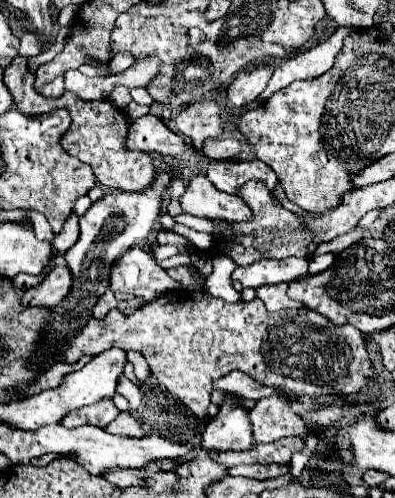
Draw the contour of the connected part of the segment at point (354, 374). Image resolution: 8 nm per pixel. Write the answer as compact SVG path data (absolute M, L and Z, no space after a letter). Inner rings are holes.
M174 290L168 292L154 302L144 304L132 316L124 316L118 308L112 308L106 318L90 318L88 326L80 332L80 338L72 342L68 354L62 360L68 364L76 364L84 354L96 356L108 348L136 350L140 352L150 366L150 372L158 378L158 382L176 398L180 398L186 408L200 420L208 420L206 410L210 406L212 382L226 376L232 370L240 370L250 378L258 380L264 386L276 390L288 390L296 396L348 396L352 392L360 392L372 384L374 370L370 364L370 356L364 346L364 338L360 330L354 326L332 326L328 318L308 310L308 308L292 308L280 310L276 314L268 312L264 302L254 298L252 302L236 302L228 304L220 298L210 296L202 290Z

